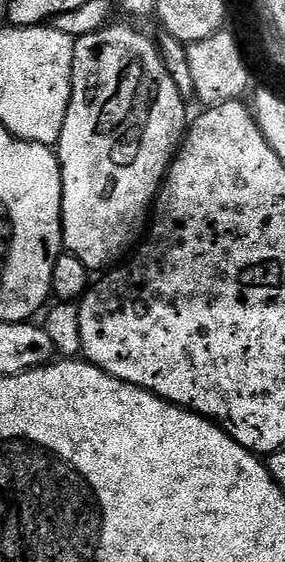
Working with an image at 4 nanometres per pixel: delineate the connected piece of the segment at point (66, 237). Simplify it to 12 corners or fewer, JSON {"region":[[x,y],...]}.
{"region":[[75,41],[62,241],[91,272],[139,237],[188,104],[158,43]]}

